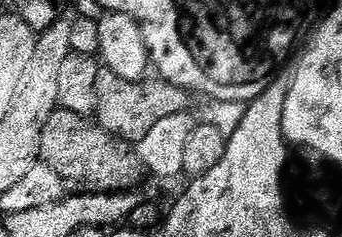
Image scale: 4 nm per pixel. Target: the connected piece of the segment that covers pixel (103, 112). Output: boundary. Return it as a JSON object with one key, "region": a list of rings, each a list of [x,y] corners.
{"region":[[[102,66],[95,81],[95,123],[107,133],[126,141],[136,141],[144,137],[158,121],[163,121],[163,117],[175,117],[175,113],[188,112],[189,99],[190,92],[171,85],[166,79],[146,77],[140,81],[127,81],[111,73],[109,67]]]}

